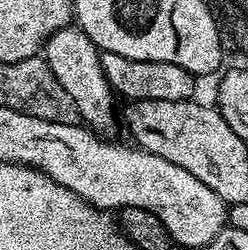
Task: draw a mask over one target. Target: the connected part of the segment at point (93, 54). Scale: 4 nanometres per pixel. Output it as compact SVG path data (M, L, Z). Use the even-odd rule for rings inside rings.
M69 25L49 35L42 48L42 58L50 65L54 77L58 77L62 89L66 89L70 97L74 97L81 120L91 130L104 133L115 119L117 122L118 111L112 108L114 92L102 73L100 51L94 45L94 41L90 41L90 37L86 37L86 33L82 33L79 27Z

